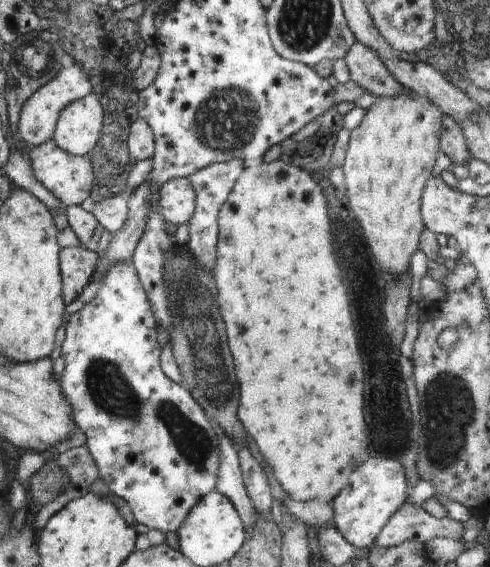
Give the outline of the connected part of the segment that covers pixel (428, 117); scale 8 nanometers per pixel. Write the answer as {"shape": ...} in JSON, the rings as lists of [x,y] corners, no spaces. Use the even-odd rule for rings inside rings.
{"shape":[[[409,92],[410,95],[376,97],[375,104],[366,108],[359,126],[350,130],[342,165],[349,205],[384,276],[405,273],[411,254],[419,249],[419,234],[426,228],[423,217],[419,214],[419,200],[423,200],[423,190],[435,166],[442,121],[446,118],[441,108],[426,96]]]}

